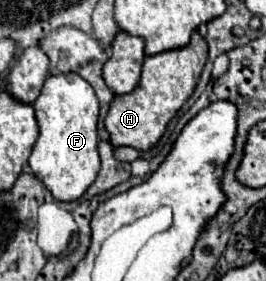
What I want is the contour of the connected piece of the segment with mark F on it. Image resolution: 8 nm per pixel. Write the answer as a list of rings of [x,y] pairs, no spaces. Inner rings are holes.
[[[79,74],[49,76],[33,108],[39,124],[39,138],[29,158],[31,170],[47,186],[55,200],[79,200],[91,182],[95,182],[101,166],[97,150],[99,102],[95,98],[95,92],[87,80],[79,78]]]

